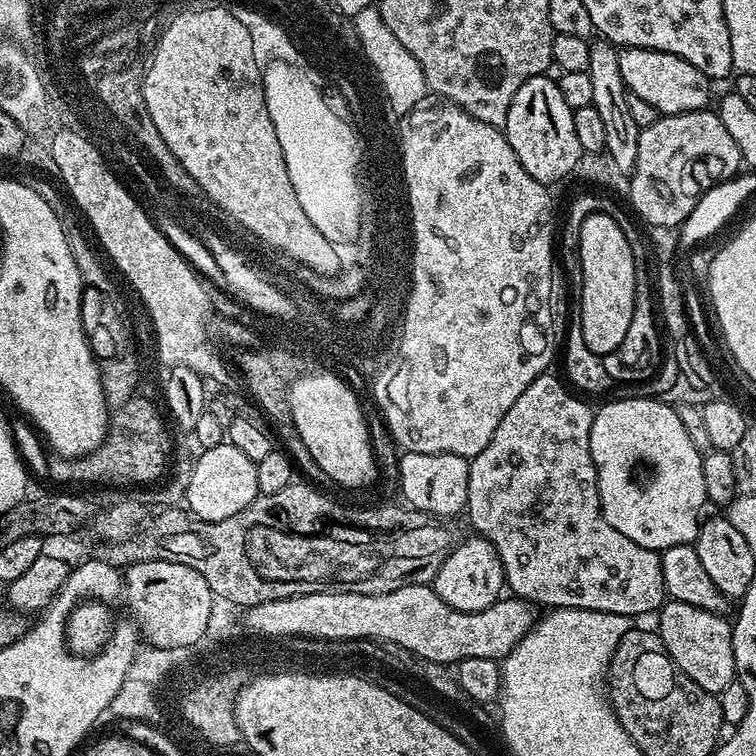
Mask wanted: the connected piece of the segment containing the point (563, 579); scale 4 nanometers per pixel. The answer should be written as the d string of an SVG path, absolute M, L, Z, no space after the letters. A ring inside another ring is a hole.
M545 374L534 378L534 382L530 382L530 386L526 386L526 390L522 390L518 402L514 402L514 406L510 406L510 410L506 410L506 418L502 418L502 422L498 422L498 430L494 430L494 438L490 438L490 442L486 442L486 450L482 450L476 456L471 457L468 466L470 490L468 491L466 517L468 516L469 522L476 527L473 529L494 546L494 550L504 567L504 583L510 589L510 592L512 588L511 595L513 597L529 601L536 606L548 604L544 606L549 609L581 608L595 612L622 614L629 618L644 616L647 612L652 611L652 613L655 613L666 600L660 553L638 546L638 542L630 542L630 538L626 538L626 534L618 534L618 530L614 530L614 526L610 526L610 522L606 522L600 505L596 467L590 454L590 426L594 415L593 405L583 404L580 401L583 399L579 395L573 394L569 385L559 375L557 375L558 377L552 375Z

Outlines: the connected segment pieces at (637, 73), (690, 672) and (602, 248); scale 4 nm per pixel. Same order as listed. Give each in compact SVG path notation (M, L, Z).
M626 48L619 53L622 82L628 92L638 94L654 106L657 114L677 116L683 112L699 112L707 109L710 81L690 62L674 54L666 54L649 48Z
M669 599L659 609L660 641L666 646L670 658L686 675L702 690L724 692L736 680L734 666L734 646L732 645L732 624L724 621L725 617L717 612L698 610L698 606L690 606L686 602Z
M593 212L581 222L579 230L579 251L581 270L580 312L582 338L594 354L610 354L626 335L635 310L635 262L630 242L618 222L604 213Z

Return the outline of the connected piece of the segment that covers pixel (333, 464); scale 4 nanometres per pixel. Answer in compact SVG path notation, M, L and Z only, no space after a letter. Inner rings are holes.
M322 370L313 371L316 372L313 376L302 374L293 380L289 390L291 422L298 430L302 442L306 442L306 450L310 450L314 462L318 462L318 466L329 481L332 479L334 483L341 484L344 488L364 488L372 479L377 479L378 473L361 401L351 388L346 390L337 386L332 370L318 371Z

